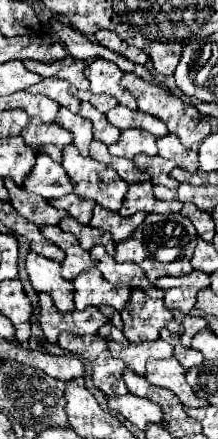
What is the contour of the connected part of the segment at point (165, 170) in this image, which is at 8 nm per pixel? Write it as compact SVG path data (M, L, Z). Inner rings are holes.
M136 157L136 167L142 171L142 173L148 173L152 175L152 183L154 185L166 185L168 189L176 189L180 183L174 181L170 177L170 171L176 167L174 161L168 161L168 159L162 159L162 157Z

